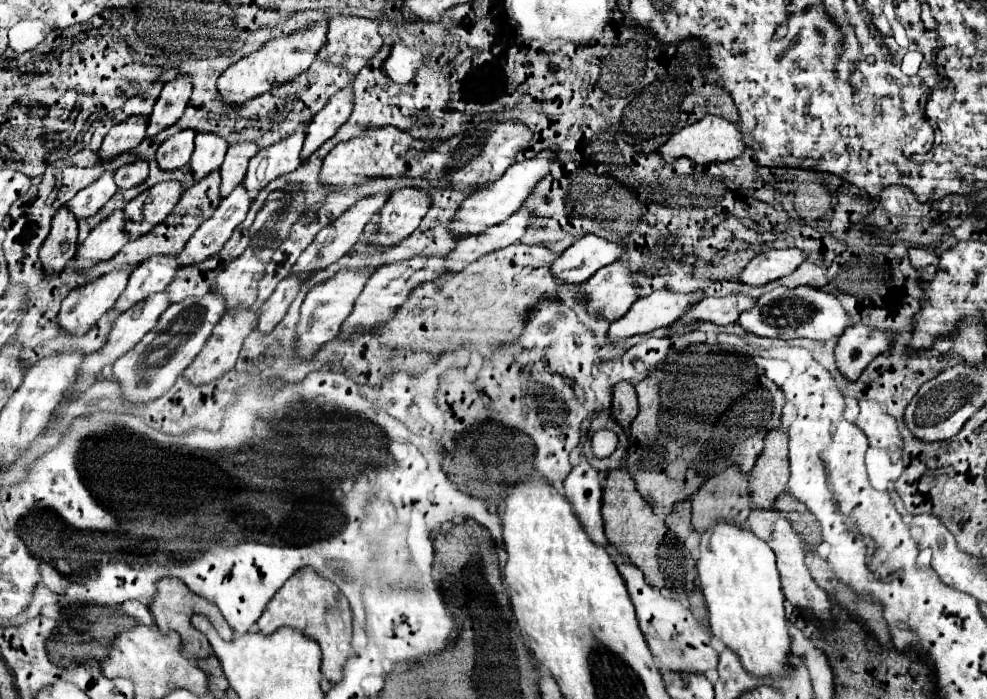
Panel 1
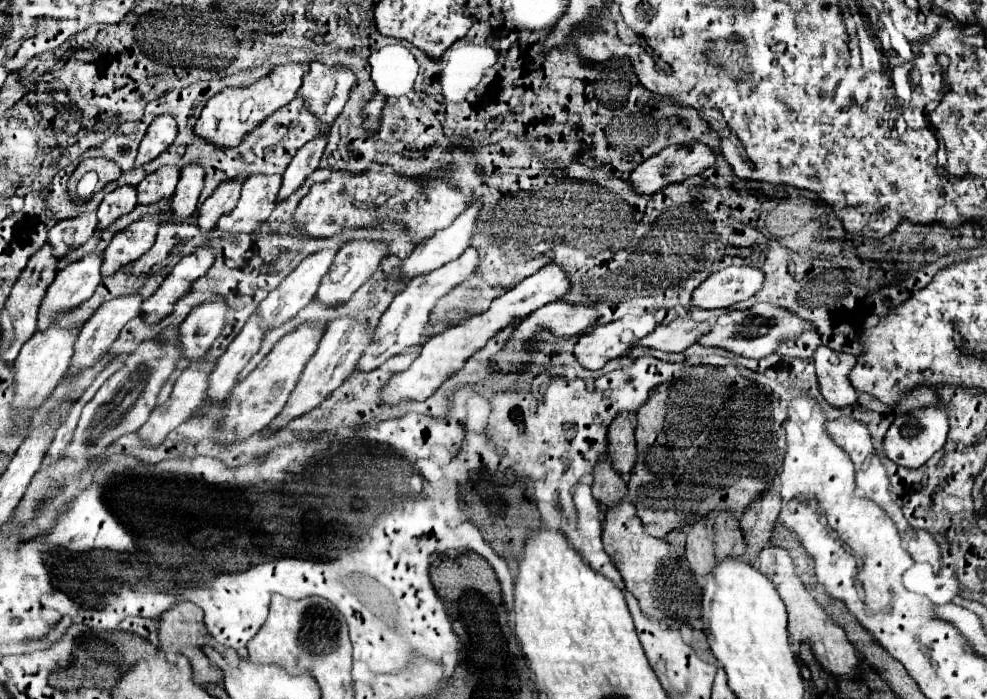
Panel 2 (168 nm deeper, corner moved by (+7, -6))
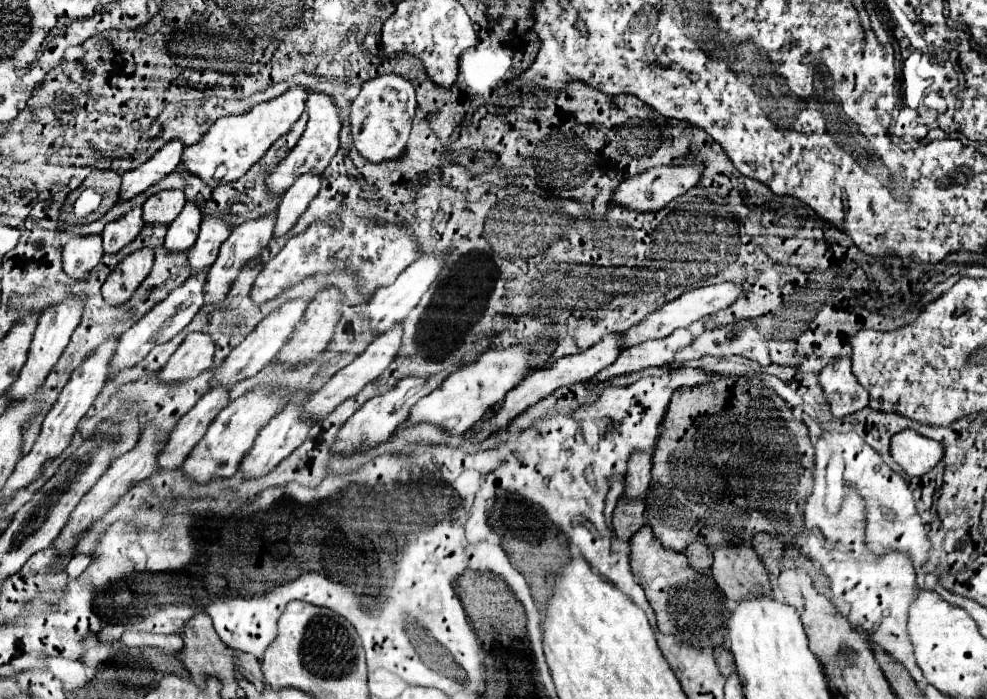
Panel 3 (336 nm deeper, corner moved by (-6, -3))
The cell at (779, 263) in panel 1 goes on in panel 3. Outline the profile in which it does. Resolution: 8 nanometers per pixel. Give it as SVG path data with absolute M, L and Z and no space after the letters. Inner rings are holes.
M720 283L720 285L708 285L708 287L700 287L700 289L694 289L694 291L686 291L682 293L678 299L662 305L660 309L656 309L654 313L650 313L648 317L644 317L638 325L630 327L624 335L622 335L622 347L632 347L632 345L638 345L638 343L644 343L648 339L664 339L668 337L674 329L680 329L680 327L688 327L690 323L718 311L718 309L726 309L730 307L740 295L742 295L742 287L736 285L736 283Z

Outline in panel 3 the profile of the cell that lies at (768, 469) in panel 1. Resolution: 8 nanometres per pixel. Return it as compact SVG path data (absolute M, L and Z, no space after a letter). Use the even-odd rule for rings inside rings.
M758 533L754 539L752 539L752 547L756 551L756 555L762 559L766 571L774 577L778 577L778 573L782 571L780 569L780 561L782 561L782 553L784 553L784 545L778 543L776 539L772 539L770 535L766 533Z

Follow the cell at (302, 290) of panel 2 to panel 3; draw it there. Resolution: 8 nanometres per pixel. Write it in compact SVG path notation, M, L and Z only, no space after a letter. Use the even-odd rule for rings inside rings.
M290 301L290 303L282 305L278 311L270 313L264 321L260 321L260 325L258 325L238 347L232 349L230 355L226 357L226 361L214 371L214 375L212 375L212 379L210 379L210 389L212 389L216 383L222 383L222 385L226 385L228 391L230 391L236 383L240 383L240 381L244 381L244 379L256 375L264 365L268 365L268 363L274 359L274 355L282 349L282 345L288 341L288 335L292 333L294 325L296 325L296 323L300 321L300 317L304 315L306 307L308 307L308 301Z

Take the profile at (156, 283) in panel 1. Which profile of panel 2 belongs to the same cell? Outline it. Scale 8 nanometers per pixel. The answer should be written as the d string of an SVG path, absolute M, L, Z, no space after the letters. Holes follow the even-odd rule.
M119 296L105 302L97 312L87 320L81 330L81 336L75 344L75 354L71 360L71 368L87 368L93 366L95 360L105 354L113 340L119 336L121 328L141 316L143 296Z

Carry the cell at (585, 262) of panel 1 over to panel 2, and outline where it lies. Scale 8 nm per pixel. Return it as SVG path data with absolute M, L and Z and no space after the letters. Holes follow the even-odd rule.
M545 264L539 272L535 272L533 276L525 278L521 284L511 288L509 292L495 298L487 312L477 314L457 326L447 328L441 334L431 336L423 344L421 356L405 372L401 372L389 380L389 384L381 392L383 402L397 404L401 400L427 400L441 386L441 382L449 374L459 370L471 354L475 354L479 348L483 348L491 336L495 336L501 328L505 328L515 318L525 318L531 312L535 312L537 308L541 308L549 302L561 300L565 296L565 292L569 292L569 284L571 284L571 276L565 272L565 268L561 268L561 264Z

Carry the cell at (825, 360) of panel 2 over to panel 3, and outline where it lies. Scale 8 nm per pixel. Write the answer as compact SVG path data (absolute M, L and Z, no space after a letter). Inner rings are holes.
M850 357L834 359L820 371L818 383L834 417L856 413L868 405L868 393L850 371Z

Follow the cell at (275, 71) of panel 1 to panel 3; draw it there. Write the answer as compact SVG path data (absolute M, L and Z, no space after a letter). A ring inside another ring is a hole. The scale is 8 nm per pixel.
M292 87L282 97L272 99L268 103L260 103L248 113L218 119L200 143L184 147L184 153L180 159L182 171L200 177L210 187L238 181L254 163L258 163L266 155L266 149L270 149L270 145L278 137L286 135L292 129L292 125L304 113L306 97L308 97L306 89Z

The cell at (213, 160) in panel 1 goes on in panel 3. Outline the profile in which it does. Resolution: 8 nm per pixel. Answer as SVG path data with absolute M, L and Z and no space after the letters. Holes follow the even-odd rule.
M186 203L182 213L168 227L168 233L166 233L166 239L164 239L164 249L168 253L188 251L198 237L200 221L202 221L200 207L196 203Z

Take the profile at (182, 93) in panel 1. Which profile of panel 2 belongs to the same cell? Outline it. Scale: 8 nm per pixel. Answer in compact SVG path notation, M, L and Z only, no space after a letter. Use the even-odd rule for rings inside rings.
M169 114L157 116L153 124L147 128L147 134L141 140L139 154L135 160L135 166L143 166L145 162L157 158L177 136L177 122Z

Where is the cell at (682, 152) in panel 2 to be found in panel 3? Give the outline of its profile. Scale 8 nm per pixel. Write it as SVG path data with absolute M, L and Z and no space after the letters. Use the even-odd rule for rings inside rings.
M700 165L648 169L646 173L642 173L638 177L630 177L630 179L622 181L616 187L614 195L610 197L610 205L622 205L624 209L634 209L638 213L650 213L650 211L664 209L672 199L676 199L678 195L684 195L688 189L692 189L698 183L700 173L702 173Z

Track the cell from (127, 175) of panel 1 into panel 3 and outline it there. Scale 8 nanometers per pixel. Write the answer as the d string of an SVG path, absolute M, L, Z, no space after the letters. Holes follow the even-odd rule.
M136 207L132 209L128 215L124 215L118 221L112 221L104 227L102 233L102 243L104 243L104 253L118 253L124 245L132 243L140 229L142 229L142 209Z

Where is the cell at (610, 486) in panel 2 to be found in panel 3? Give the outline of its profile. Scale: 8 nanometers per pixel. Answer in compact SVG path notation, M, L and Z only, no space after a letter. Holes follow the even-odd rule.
M620 499L620 503L614 509L614 517L612 517L612 531L620 541L630 541L630 537L634 533L640 531L640 527L644 525L644 505L642 501L624 501Z

